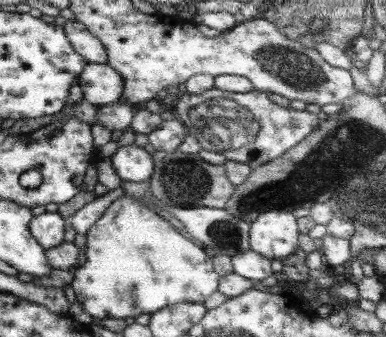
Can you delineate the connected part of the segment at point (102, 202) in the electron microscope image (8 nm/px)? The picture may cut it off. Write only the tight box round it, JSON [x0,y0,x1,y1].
[69,186,125,235]

